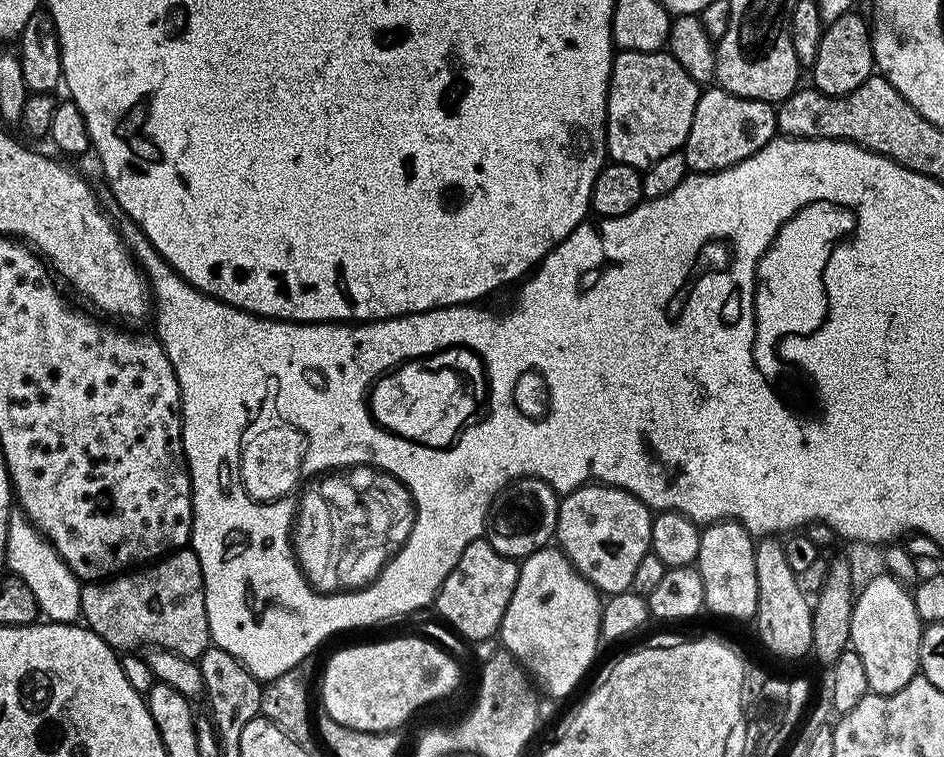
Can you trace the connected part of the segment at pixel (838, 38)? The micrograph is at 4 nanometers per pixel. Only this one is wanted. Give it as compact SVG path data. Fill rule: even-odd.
M856 10L844 12L825 27L818 46L818 58L814 58L814 66L810 70L811 87L827 96L845 96L862 86L862 82L869 80L873 74L872 30L869 21L864 21Z

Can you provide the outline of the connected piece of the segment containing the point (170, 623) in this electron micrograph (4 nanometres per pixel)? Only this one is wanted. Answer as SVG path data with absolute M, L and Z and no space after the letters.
M188 546L131 574L85 583L80 590L80 615L83 623L113 650L153 644L156 650L198 658L210 646L202 566Z

